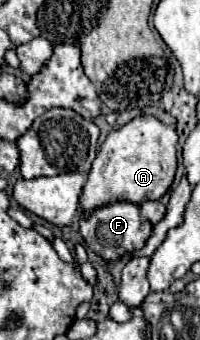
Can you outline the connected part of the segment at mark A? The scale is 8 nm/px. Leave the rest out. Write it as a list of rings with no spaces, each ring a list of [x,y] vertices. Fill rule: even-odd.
[[[149,115],[135,117],[117,131],[111,131],[97,151],[83,187],[79,201],[83,215],[117,201],[141,203],[147,199],[161,199],[175,177],[178,141],[173,125],[165,125]]]

